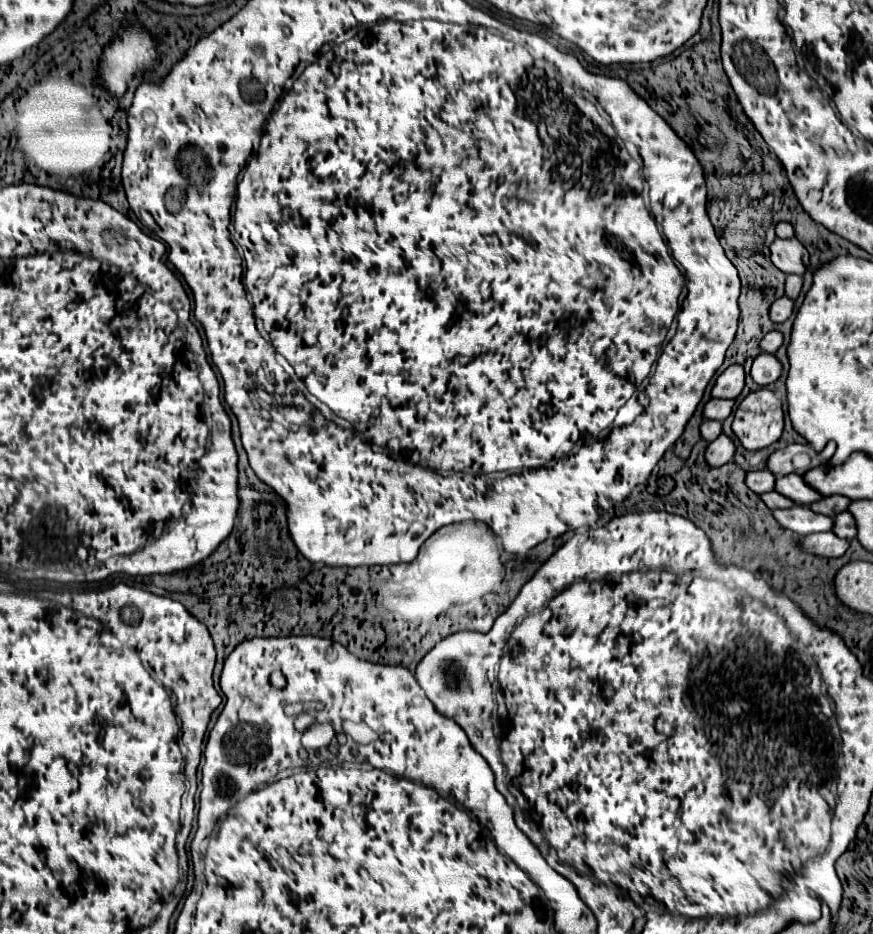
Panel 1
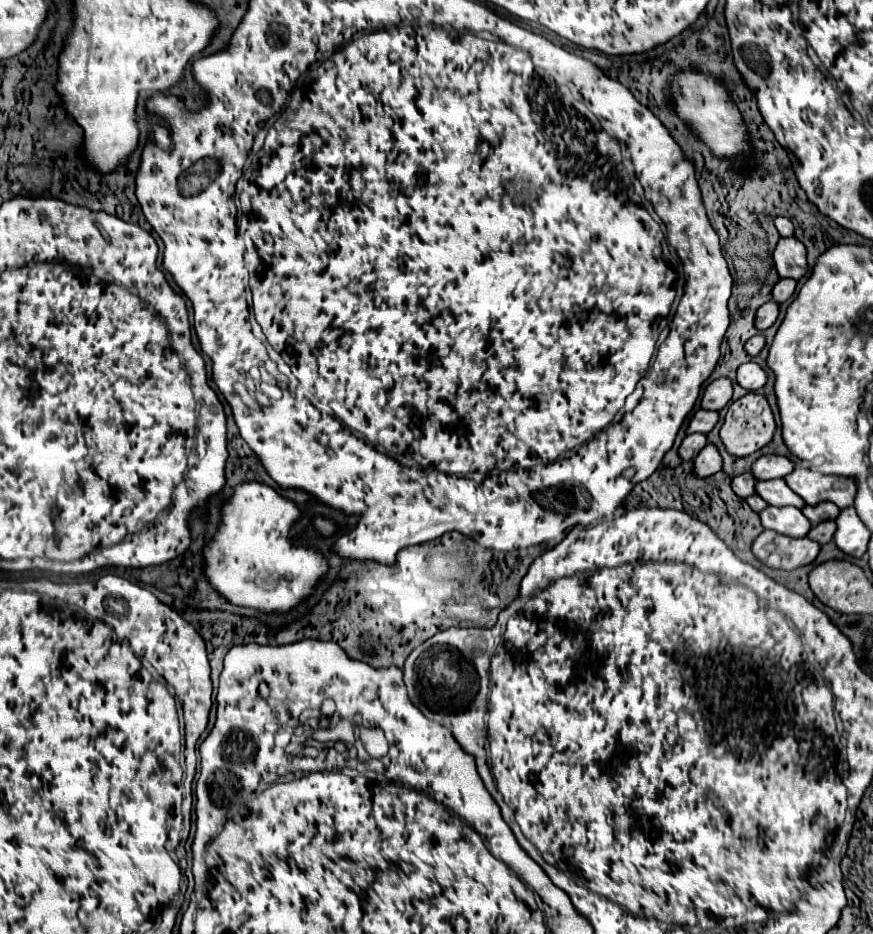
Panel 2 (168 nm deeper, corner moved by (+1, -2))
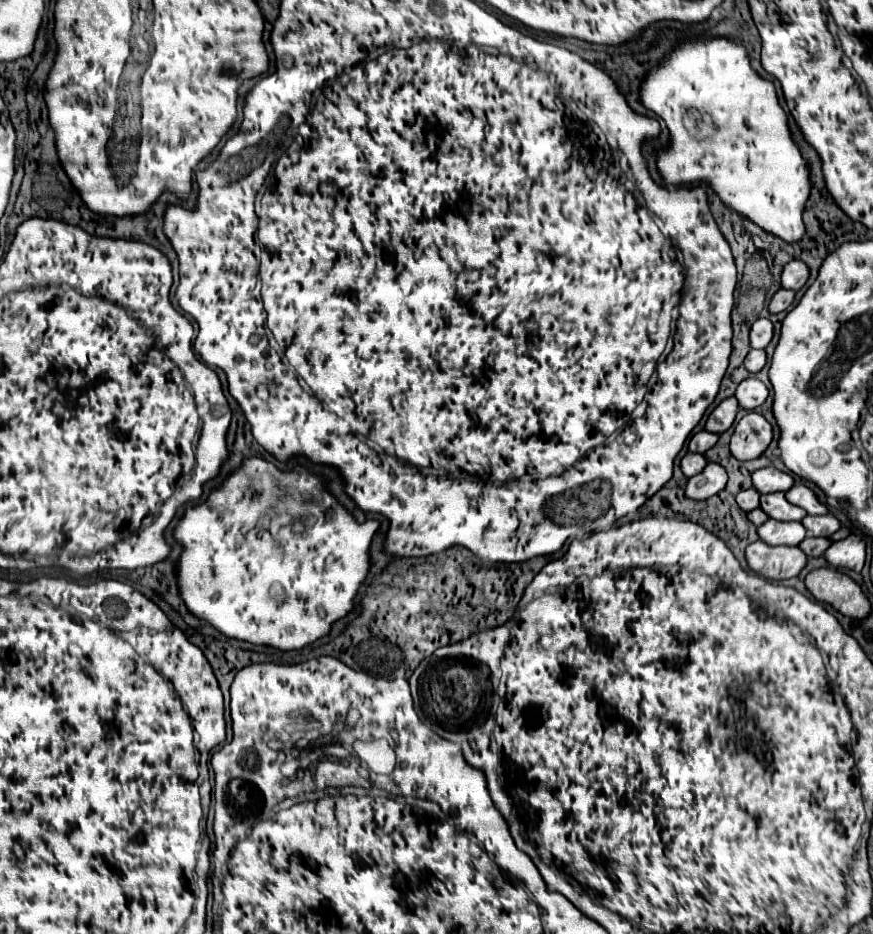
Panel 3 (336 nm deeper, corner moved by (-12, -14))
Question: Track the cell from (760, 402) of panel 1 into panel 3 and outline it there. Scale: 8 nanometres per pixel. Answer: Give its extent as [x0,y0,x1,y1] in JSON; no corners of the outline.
[731,412,773,460]

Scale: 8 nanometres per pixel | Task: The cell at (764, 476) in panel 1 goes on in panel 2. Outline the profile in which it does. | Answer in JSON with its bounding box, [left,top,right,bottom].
[732,472,756,498]

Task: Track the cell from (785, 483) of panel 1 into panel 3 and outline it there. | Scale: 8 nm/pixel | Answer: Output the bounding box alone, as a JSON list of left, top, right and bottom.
[761,492,805,522]

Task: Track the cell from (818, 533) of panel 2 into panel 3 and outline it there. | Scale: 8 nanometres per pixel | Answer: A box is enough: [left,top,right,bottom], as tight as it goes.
[799,538,831,556]

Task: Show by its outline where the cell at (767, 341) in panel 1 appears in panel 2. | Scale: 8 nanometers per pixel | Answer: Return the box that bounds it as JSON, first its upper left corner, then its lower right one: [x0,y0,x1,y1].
[746,334,766,356]

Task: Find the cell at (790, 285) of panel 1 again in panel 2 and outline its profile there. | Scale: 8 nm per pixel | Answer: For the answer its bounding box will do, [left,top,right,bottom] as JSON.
[772,278,796,302]

